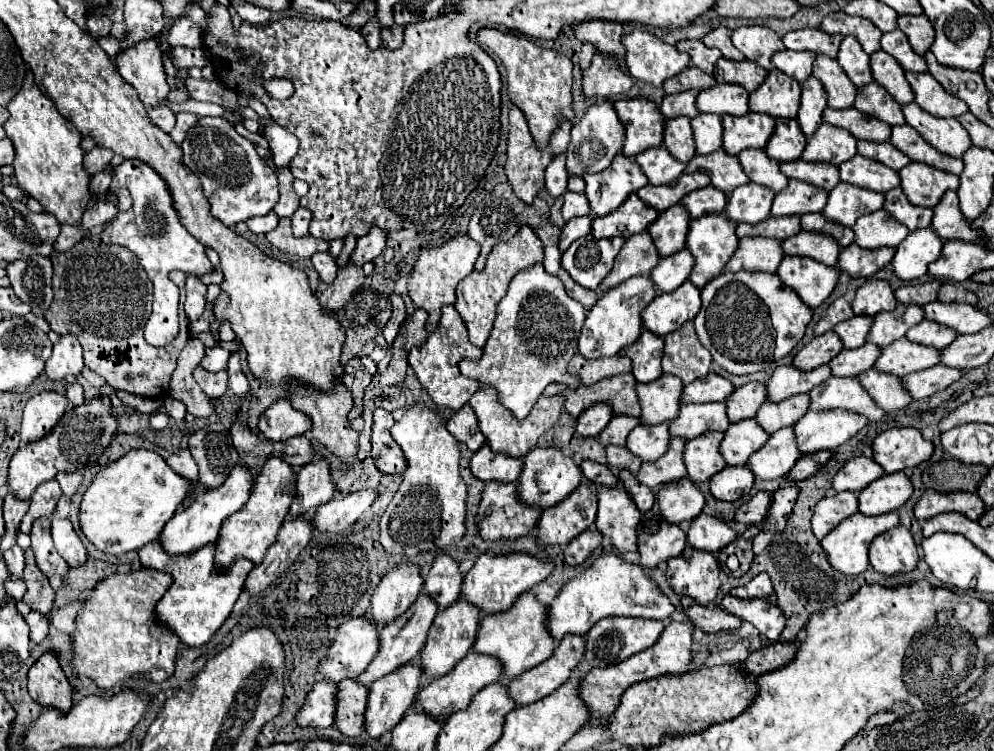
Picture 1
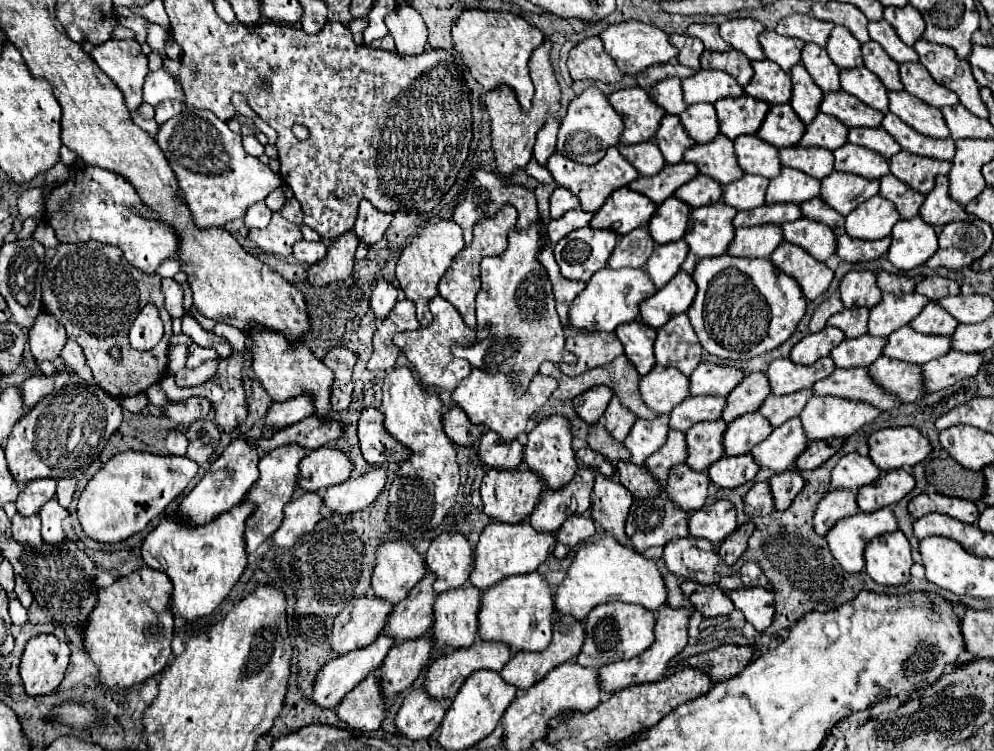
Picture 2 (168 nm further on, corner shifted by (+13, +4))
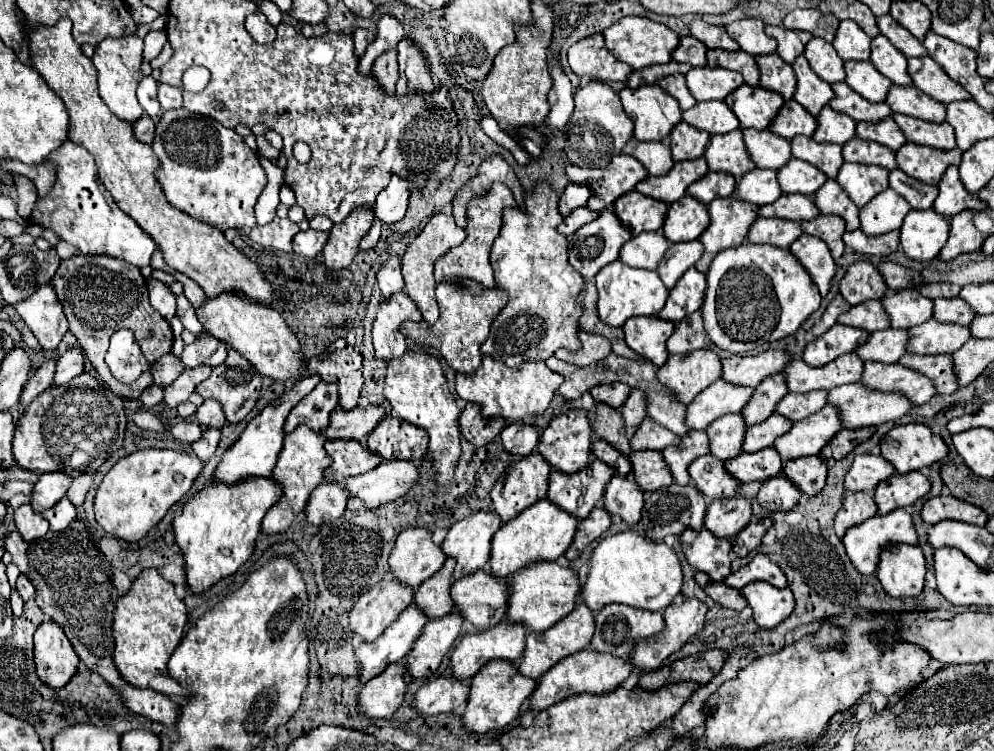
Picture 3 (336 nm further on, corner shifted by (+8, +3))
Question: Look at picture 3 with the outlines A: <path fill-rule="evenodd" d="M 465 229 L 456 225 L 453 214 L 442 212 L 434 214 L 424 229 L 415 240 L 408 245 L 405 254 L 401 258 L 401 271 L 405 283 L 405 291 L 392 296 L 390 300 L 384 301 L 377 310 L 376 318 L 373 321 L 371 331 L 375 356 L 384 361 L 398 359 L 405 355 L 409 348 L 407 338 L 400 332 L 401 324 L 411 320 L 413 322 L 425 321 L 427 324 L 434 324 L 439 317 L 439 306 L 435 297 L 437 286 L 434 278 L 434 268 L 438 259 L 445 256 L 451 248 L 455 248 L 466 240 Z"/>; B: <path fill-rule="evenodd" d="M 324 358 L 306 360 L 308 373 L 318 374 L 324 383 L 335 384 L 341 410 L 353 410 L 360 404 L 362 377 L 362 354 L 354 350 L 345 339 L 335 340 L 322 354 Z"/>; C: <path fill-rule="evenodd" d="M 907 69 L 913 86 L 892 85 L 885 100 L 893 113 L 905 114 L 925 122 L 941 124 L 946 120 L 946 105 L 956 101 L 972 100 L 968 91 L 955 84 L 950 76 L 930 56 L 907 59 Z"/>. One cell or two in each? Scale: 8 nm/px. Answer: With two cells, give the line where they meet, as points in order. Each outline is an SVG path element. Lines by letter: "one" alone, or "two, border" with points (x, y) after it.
A: two, border (405, 290), (405, 293), (421, 313), (423, 320)
B: one
C: two, border (913, 85), (929, 95), (945, 105)

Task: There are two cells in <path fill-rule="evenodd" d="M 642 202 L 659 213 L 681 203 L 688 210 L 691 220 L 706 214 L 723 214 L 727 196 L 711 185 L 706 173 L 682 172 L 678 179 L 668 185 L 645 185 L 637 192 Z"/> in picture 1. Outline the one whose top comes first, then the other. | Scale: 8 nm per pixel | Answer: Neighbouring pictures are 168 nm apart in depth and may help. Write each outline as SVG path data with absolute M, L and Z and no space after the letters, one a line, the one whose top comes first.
M682 172L678 179L668 185L645 185L638 190L637 195L642 202L653 207L659 213L666 211L669 207L681 203L685 195L689 195L692 191L697 191L711 184L706 173L687 173Z
M710 184L685 195L681 205L684 205L684 208L688 210L691 220L694 220L706 214L723 214L727 205L727 196Z

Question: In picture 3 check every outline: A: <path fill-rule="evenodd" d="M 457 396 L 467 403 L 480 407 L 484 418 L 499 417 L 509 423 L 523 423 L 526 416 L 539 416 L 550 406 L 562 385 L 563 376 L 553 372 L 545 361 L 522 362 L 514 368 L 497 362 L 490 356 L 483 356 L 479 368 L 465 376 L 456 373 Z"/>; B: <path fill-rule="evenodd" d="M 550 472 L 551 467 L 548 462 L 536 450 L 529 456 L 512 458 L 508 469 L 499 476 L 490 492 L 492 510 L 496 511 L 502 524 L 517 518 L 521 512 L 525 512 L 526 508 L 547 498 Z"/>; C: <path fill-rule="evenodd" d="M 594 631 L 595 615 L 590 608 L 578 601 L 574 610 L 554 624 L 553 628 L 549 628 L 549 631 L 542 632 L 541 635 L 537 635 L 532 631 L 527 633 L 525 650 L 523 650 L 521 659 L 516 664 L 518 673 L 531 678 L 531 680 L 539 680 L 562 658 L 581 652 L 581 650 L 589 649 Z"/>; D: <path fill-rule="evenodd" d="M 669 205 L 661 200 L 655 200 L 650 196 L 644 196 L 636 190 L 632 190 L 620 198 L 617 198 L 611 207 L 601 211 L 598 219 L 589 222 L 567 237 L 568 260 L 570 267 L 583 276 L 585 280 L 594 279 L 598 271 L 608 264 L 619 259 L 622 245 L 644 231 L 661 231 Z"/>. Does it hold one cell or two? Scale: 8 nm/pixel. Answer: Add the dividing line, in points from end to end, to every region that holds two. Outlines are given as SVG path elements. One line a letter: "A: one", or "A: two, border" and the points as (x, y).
A: one
B: one
C: one
D: two, border (611, 207), (617, 219), (632, 235)

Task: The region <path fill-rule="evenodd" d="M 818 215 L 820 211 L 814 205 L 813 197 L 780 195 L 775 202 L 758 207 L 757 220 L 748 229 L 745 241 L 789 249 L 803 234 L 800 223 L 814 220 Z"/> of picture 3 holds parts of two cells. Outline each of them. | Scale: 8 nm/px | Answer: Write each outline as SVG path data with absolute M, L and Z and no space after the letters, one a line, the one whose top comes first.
M783 194L778 200L758 207L759 218L780 218L793 222L814 220L820 211L814 205L813 197L799 194Z
M757 217L748 229L745 241L750 244L768 244L775 248L789 249L792 242L803 234L800 223L780 218Z

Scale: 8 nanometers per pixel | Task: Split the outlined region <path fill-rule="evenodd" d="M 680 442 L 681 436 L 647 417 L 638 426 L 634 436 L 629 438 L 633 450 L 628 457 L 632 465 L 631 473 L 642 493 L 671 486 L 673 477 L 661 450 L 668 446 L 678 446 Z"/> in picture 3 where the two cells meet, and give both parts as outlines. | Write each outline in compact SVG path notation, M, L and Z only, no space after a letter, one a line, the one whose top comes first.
M644 418L638 426L634 436L629 438L629 444L633 451L657 451L661 452L668 446L678 446L681 436L677 436L668 428L655 423L650 418Z
M632 451L628 459L632 465L632 477L642 493L655 492L673 483L673 477L661 452Z

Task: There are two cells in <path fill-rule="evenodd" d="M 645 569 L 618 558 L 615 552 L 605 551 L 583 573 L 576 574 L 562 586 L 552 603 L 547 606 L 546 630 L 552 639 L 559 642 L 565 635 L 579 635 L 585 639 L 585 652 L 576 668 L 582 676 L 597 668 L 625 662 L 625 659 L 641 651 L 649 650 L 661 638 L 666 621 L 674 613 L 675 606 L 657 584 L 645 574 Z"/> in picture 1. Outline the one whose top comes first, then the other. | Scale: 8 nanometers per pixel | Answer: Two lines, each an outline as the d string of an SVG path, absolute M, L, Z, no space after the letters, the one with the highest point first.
M605 551L596 557L586 571L566 582L547 606L544 623L549 635L556 642L568 634L586 636L595 623L611 616L668 621L675 606L644 570L639 564L618 558L615 552Z
M611 616L600 619L588 630L586 636L583 636L586 649L576 671L585 676L585 673L589 673L589 671L625 662L625 659L632 657L632 655L649 650L654 643L658 642L658 638L661 638L665 624L666 622L662 620L643 619L641 617Z

